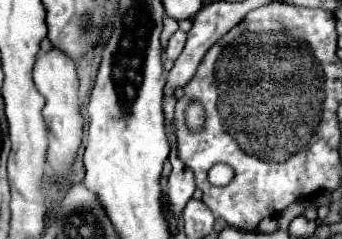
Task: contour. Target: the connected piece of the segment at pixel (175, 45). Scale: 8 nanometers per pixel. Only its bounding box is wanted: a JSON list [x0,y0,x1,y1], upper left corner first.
[165,31,187,61]

